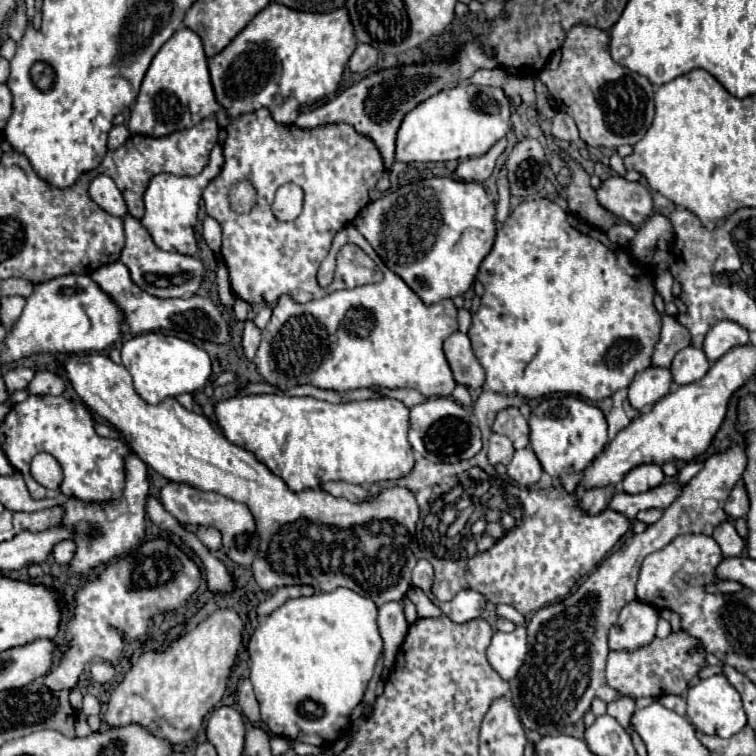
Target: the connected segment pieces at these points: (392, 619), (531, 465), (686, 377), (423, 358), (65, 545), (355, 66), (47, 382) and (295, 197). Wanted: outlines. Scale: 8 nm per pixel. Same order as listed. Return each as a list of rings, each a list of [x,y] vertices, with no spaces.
[[[390,601],[378,609],[378,631],[384,641],[384,673],[388,673],[394,665],[398,647],[402,645],[402,639],[408,631],[402,601]]]
[[[530,447],[514,453],[514,459],[508,465],[508,477],[518,485],[532,485],[542,477],[542,465]]]
[[[684,347],[678,351],[670,363],[672,381],[678,385],[688,385],[706,375],[710,369],[710,361],[706,359],[704,351],[698,347]]]
[[[346,225],[342,231],[338,231],[330,251],[336,251],[346,243],[354,243],[362,247],[362,251],[370,255],[370,259],[374,259],[374,263],[382,269],[384,279],[374,285],[334,291],[310,303],[296,303],[288,295],[280,297],[276,307],[272,309],[270,323],[262,331],[262,343],[256,351],[256,357],[252,359],[262,379],[270,385],[280,387],[282,391],[292,389],[298,383],[320,389],[332,389],[332,391],[350,391],[362,387],[386,387],[386,389],[406,387],[420,391],[424,397],[450,397],[456,387],[456,381],[452,377],[450,365],[446,363],[446,355],[442,347],[444,347],[444,339],[454,331],[458,331],[456,307],[452,299],[444,299],[434,307],[426,307],[420,301],[420,297],[414,291],[410,291],[410,287],[382,263],[382,259],[376,255],[376,251],[358,233],[354,225]]]
[[[62,541],[62,543],[58,543],[58,547],[54,547],[52,555],[54,555],[56,563],[60,563],[60,565],[66,565],[66,563],[70,563],[70,561],[72,561],[72,557],[74,557],[74,551],[76,551],[76,545],[74,545],[74,541]]]
[[[356,45],[350,61],[348,61],[348,69],[354,73],[364,73],[368,71],[378,59],[378,51],[374,47],[366,47],[366,45]]]
[[[38,371],[36,377],[28,385],[30,393],[36,395],[62,395],[66,389],[66,381],[52,371]]]
[[[294,183],[282,185],[276,191],[272,211],[278,221],[294,221],[302,211],[302,189]]]

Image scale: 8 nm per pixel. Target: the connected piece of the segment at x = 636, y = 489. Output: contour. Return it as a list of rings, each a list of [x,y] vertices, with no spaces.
[[[638,465],[634,467],[622,481],[622,489],[626,493],[644,493],[648,489],[654,489],[658,487],[660,483],[664,481],[664,473],[662,473],[662,467],[660,465]]]

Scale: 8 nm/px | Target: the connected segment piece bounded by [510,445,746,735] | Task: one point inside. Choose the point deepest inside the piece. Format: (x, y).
(568, 642)

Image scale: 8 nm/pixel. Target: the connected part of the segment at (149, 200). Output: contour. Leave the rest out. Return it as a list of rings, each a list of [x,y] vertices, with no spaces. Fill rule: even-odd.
[[[216,145],[210,153],[210,163],[206,165],[206,169],[200,175],[196,175],[196,177],[176,177],[176,175],[160,173],[160,175],[152,177],[152,181],[148,183],[146,193],[144,193],[146,213],[140,219],[140,223],[150,233],[152,241],[160,249],[176,251],[176,253],[184,253],[184,255],[196,255],[198,245],[196,245],[194,225],[198,221],[196,215],[198,215],[198,207],[200,207],[202,189],[206,187],[206,183],[210,183],[210,179],[214,179],[220,173],[222,165],[224,165],[222,145]]]

